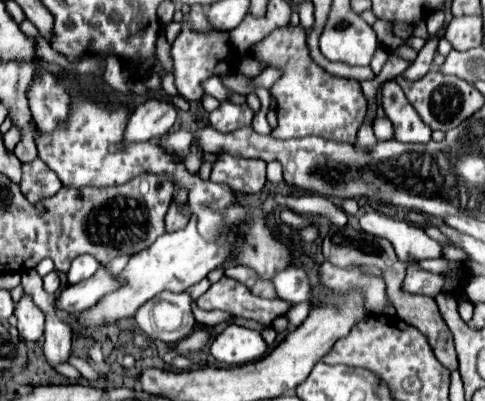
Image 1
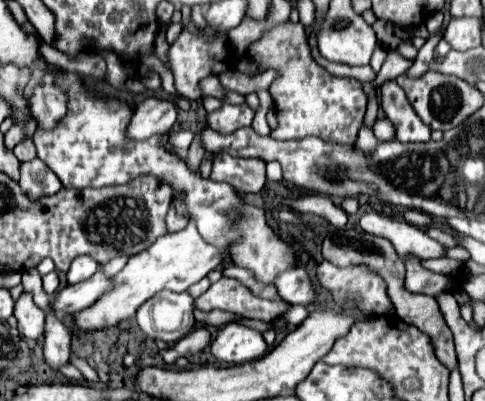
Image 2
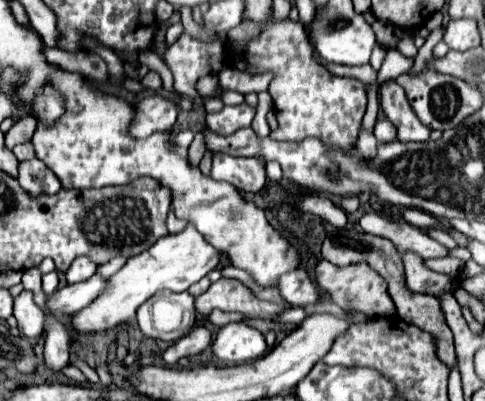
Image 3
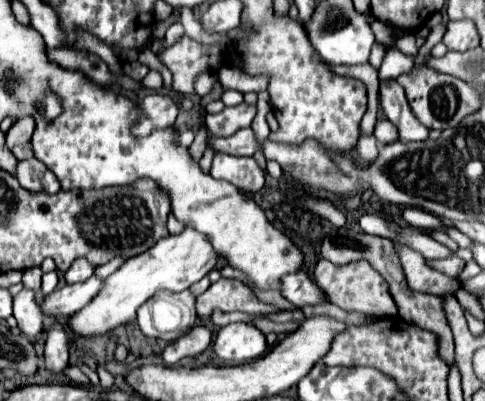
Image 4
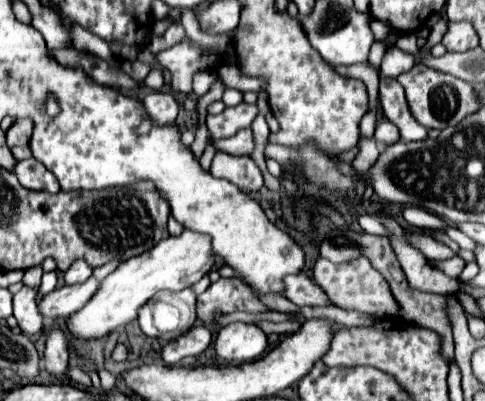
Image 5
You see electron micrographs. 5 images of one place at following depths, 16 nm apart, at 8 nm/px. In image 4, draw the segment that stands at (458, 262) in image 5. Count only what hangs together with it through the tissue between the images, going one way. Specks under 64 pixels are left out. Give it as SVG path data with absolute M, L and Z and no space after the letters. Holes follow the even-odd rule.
M452 256L452 258L446 258L446 260L428 260L428 266L434 268L434 270L440 270L444 272L446 276L450 278L458 278L462 268L464 268L464 260L460 260L458 256Z

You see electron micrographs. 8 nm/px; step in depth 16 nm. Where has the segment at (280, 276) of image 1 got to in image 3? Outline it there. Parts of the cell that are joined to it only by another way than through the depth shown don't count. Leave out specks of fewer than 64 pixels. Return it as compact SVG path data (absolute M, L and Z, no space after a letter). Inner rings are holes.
M298 268L296 272L282 274L278 280L278 288L280 288L280 294L294 306L320 302L320 290L302 268Z

